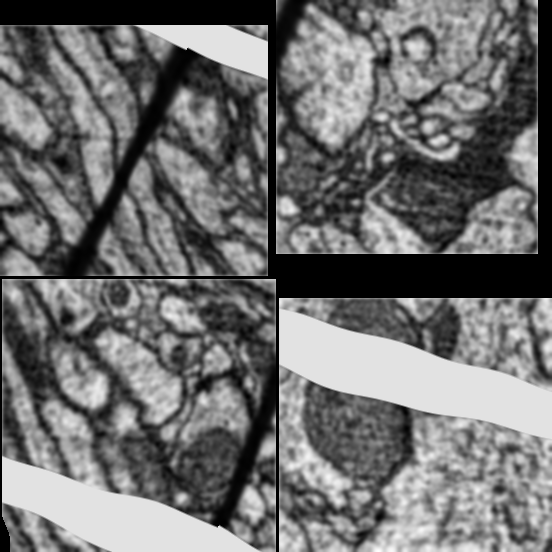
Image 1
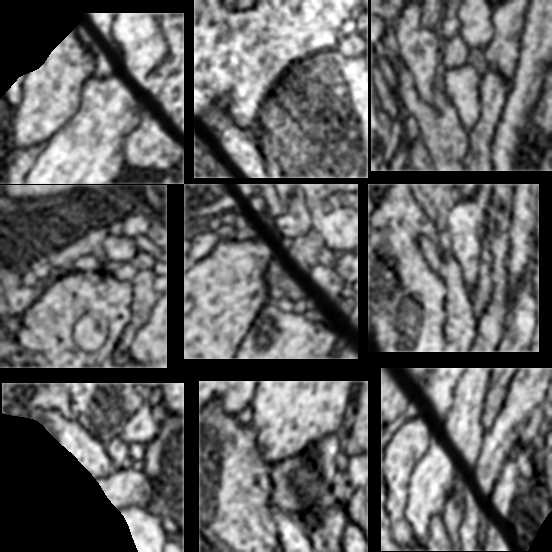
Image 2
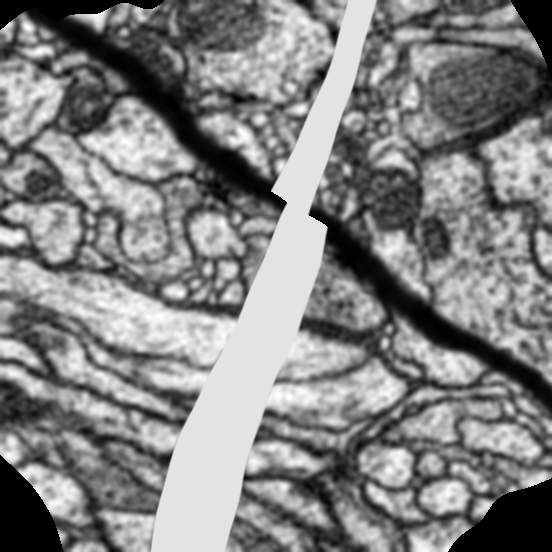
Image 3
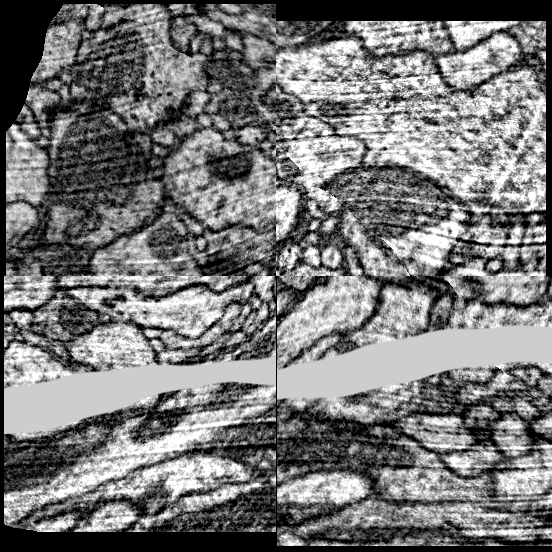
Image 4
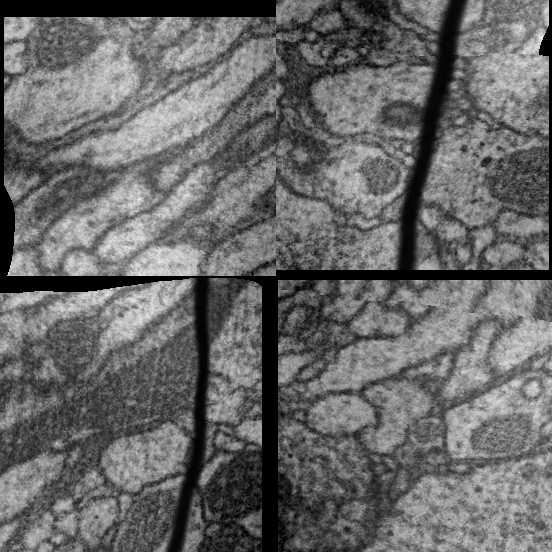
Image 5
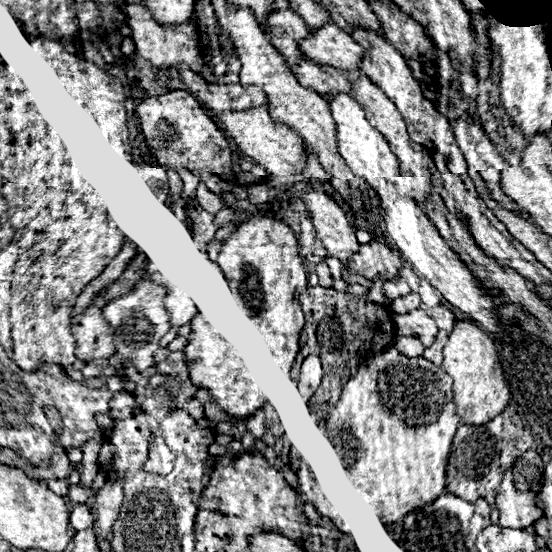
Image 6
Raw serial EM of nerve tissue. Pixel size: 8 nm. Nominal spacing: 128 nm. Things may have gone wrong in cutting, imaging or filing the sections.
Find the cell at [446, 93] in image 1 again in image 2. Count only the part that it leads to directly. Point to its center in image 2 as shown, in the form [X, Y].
[88, 264]

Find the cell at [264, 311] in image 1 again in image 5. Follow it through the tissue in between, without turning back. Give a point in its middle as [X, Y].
[251, 486]

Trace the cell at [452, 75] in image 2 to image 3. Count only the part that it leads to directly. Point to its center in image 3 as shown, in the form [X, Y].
[392, 467]

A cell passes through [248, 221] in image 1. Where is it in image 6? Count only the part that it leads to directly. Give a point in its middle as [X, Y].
[170, 0]

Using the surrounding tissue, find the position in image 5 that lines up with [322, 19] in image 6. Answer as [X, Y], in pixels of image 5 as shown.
[65, 268]

